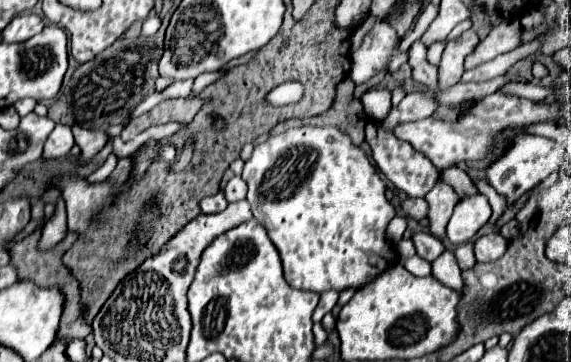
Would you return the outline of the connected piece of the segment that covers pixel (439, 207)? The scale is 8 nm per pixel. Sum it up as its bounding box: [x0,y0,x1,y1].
[426,180,458,238]

